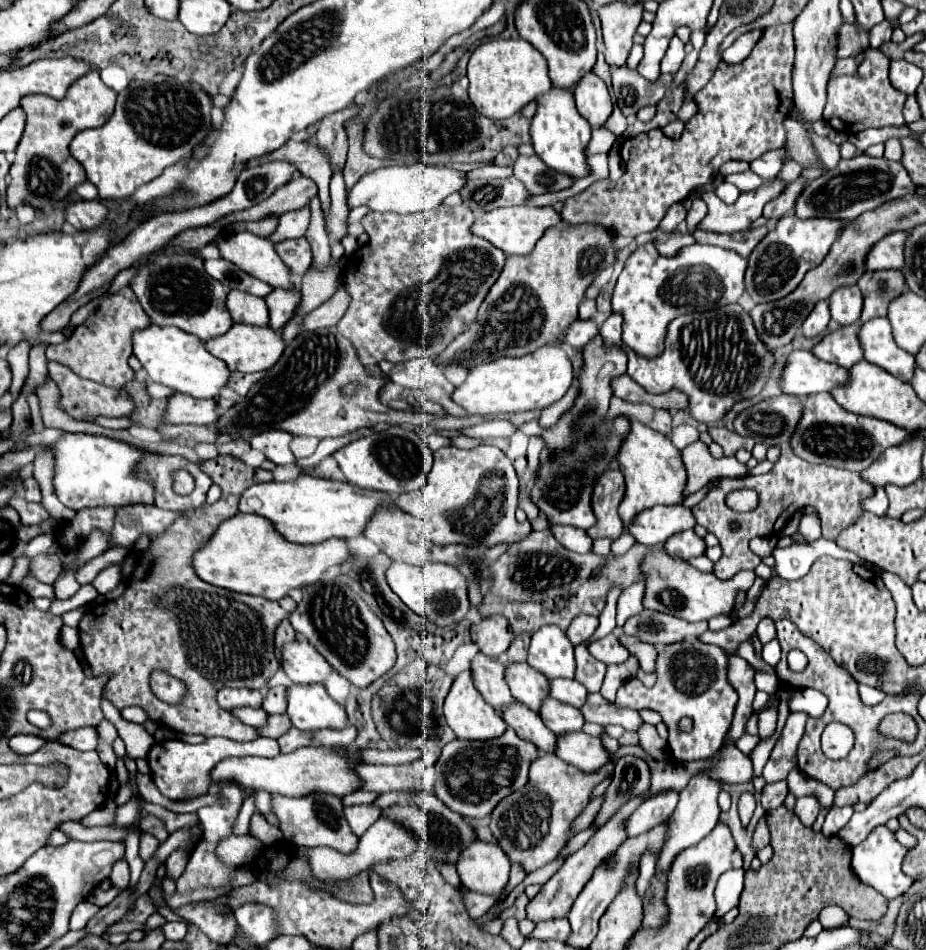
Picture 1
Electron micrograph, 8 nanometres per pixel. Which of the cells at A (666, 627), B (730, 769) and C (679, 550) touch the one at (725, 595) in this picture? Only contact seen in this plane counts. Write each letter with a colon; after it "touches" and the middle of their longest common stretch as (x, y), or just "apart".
A: touches (675, 616)
B: apart
C: touches (674, 557)

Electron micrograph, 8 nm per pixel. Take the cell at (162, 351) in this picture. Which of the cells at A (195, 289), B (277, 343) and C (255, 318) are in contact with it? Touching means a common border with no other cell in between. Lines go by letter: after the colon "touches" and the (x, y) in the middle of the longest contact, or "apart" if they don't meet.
A: touches (180, 329)
B: touches (217, 357)
C: apart

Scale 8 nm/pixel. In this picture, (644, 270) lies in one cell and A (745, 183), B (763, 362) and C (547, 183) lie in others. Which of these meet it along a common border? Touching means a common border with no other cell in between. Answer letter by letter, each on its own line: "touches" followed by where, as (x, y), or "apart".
A: apart
B: touches (667, 330)
C: apart

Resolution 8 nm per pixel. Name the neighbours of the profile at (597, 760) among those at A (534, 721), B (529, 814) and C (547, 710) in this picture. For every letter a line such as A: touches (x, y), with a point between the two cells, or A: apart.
A: touches (556, 745)
B: touches (578, 767)
C: touches (570, 733)

